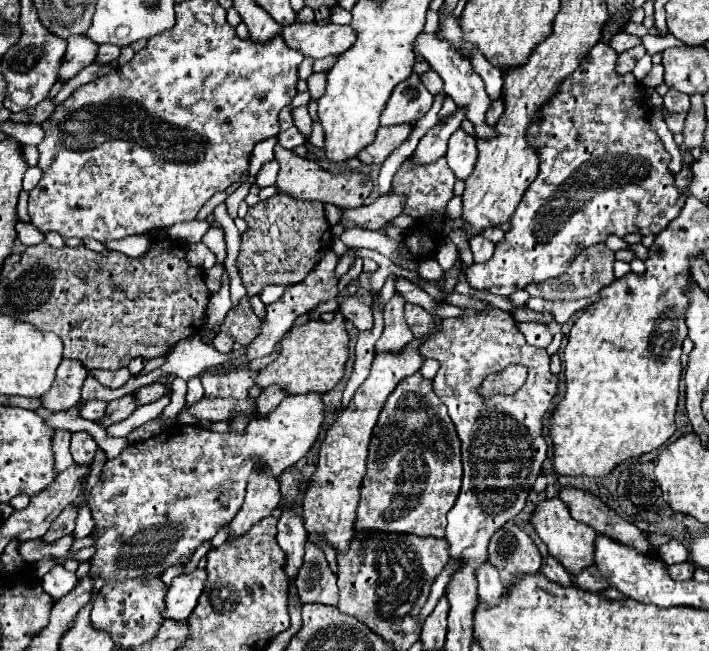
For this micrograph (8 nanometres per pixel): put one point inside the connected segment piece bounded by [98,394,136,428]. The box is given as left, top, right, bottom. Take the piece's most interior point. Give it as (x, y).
(120, 409)

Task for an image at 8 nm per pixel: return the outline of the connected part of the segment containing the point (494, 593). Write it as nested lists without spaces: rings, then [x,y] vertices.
[[[486,560],[480,568],[476,568],[476,580],[478,580],[478,596],[486,604],[498,604],[504,592],[504,584],[498,578],[498,570]]]

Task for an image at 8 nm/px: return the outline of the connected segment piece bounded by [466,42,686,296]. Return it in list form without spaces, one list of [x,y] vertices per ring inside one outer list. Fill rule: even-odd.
[[[598,42],[586,54],[586,58],[582,60],[582,64],[570,76],[566,76],[566,80],[562,80],[562,84],[558,84],[558,92],[546,102],[546,108],[542,108],[542,120],[538,120],[538,124],[534,128],[530,128],[530,136],[528,136],[530,146],[538,152],[540,172],[538,172],[536,180],[528,186],[528,192],[522,196],[522,202],[518,204],[518,208],[516,208],[516,212],[514,212],[514,216],[510,220],[512,230],[504,236],[502,242],[496,244],[494,256],[486,264],[472,264],[470,268],[466,268],[468,284],[474,290],[486,290],[486,292],[498,294],[498,296],[510,296],[512,292],[522,290],[522,288],[526,288],[532,282],[542,282],[542,280],[548,280],[548,278],[564,274],[566,268],[570,266],[570,262],[574,260],[574,256],[578,256],[578,252],[582,252],[588,246],[594,246],[598,242],[606,242],[606,238],[610,234],[616,234],[616,236],[624,238],[626,234],[632,234],[632,232],[638,232],[642,236],[662,232],[670,224],[670,220],[674,220],[680,214],[680,210],[684,208],[686,196],[678,192],[678,188],[674,186],[674,176],[668,172],[670,154],[666,152],[662,140],[658,138],[658,134],[652,130],[652,126],[648,122],[648,108],[650,108],[648,94],[646,94],[646,90],[642,88],[642,84],[632,74],[620,76],[616,72],[616,58],[618,58],[618,54],[610,46]]]

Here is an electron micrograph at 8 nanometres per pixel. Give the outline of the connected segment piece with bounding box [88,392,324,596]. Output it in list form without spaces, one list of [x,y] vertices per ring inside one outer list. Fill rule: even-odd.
[[[310,392],[302,396],[286,396],[266,418],[256,416],[248,422],[244,432],[230,430],[226,434],[218,434],[200,426],[170,426],[148,440],[128,444],[120,456],[106,460],[100,474],[100,486],[94,486],[88,496],[88,506],[96,522],[96,554],[88,560],[88,576],[96,580],[92,596],[114,580],[162,576],[166,568],[186,564],[200,544],[212,540],[218,530],[230,524],[238,514],[244,504],[250,472],[260,466],[270,470],[272,476],[278,476],[286,468],[294,466],[314,444],[322,420],[324,404],[320,394],[316,396]]]

